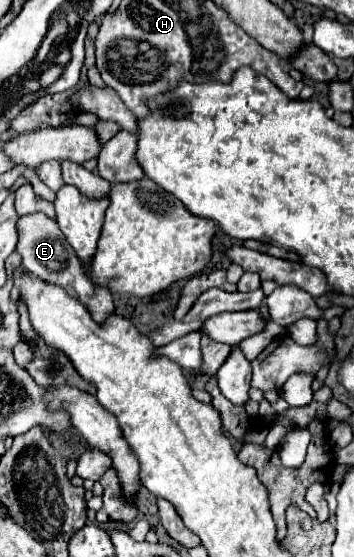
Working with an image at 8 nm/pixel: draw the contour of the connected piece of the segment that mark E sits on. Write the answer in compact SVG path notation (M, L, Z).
M34 212L34 214L22 216L16 222L16 228L18 228L16 252L22 256L22 266L28 272L32 272L34 276L38 276L38 278L42 278L46 282L62 286L70 296L74 296L80 302L84 302L86 308L96 318L96 322L104 322L104 318L114 312L114 300L112 300L110 290L90 282L82 274L82 262L78 262L78 256L74 254L74 248L66 242L66 236L62 234L62 230L60 230L56 220L48 218L42 212Z

